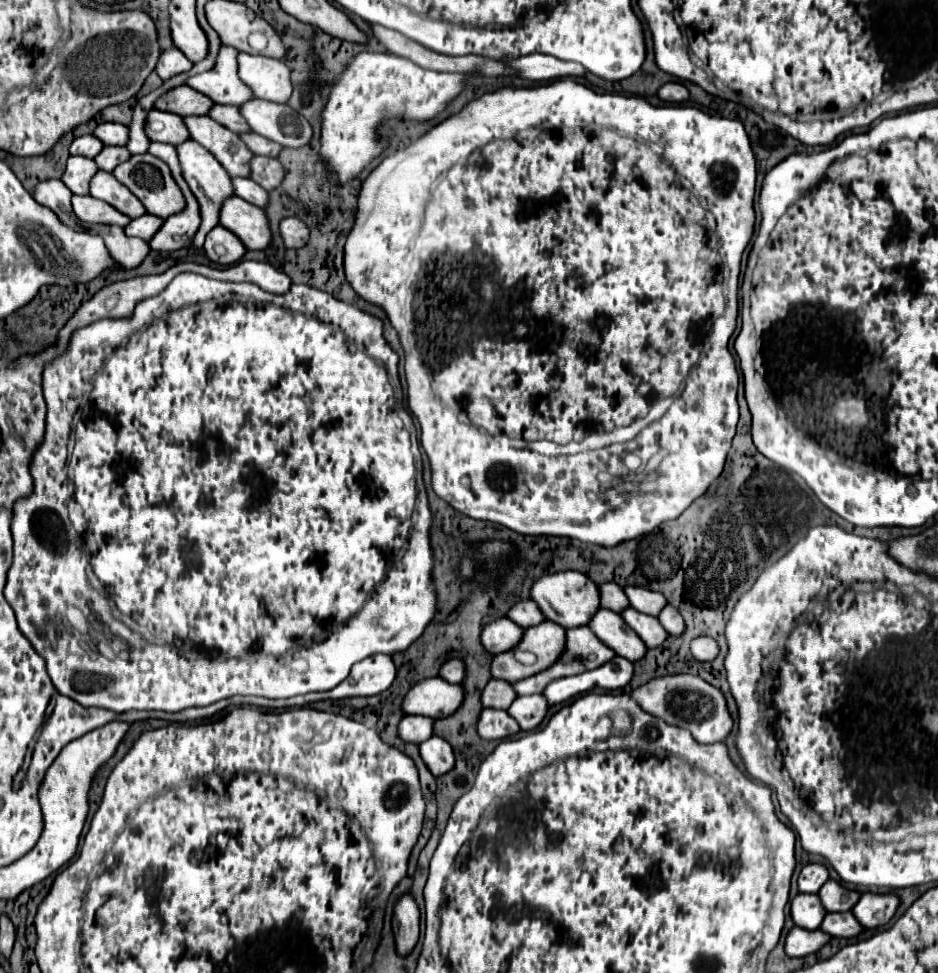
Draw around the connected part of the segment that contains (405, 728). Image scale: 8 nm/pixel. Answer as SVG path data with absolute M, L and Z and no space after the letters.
M405 716L399 722L397 732L405 742L421 744L427 736L433 736L433 724L435 724L435 720L427 718L427 716Z

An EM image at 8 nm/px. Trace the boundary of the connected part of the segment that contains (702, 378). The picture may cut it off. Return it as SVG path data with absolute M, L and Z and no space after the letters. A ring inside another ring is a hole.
M567 77L567 78L560 78L560 79L556 79L556 80L553 80L553 81L551 81L551 84L545 84L545 86L537 86L537 88L501 88L501 90L497 90L497 92L491 92L491 94L483 94L483 96L481 96L481 98L477 98L477 100L471 100L471 102L469 102L469 104L465 104L465 108L463 108L463 110L461 110L461 112L459 112L459 114L453 114L453 116L449 116L449 118L447 118L447 120L443 120L443 122L439 122L439 124L437 124L437 126L433 126L433 128L431 128L431 130L427 130L427 132L425 132L425 134L423 134L423 136L421 136L421 138L417 138L417 140L415 140L415 142L413 142L413 144L409 144L409 146L407 146L407 148L405 148L405 150L399 150L399 152L395 152L395 154L391 154L391 158L385 158L385 160L383 160L383 162L381 162L381 164L379 164L379 166L377 166L377 168L375 168L375 170L373 170L373 172L371 172L371 174L369 174L369 176L367 176L367 178L365 178L365 182L363 182L363 184L361 184L361 192L359 192L359 196L357 196L357 212L355 212L355 224L353 224L353 230L351 230L351 232L349 232L349 236L347 236L347 242L345 242L345 254L343 254L343 266L345 266L345 278L347 278L347 282L349 282L349 284L351 284L351 288L353 288L353 290L355 290L355 292L357 292L357 294L359 294L359 296L361 296L361 298L363 298L363 300L365 300L365 302L369 302L369 304L375 304L375 306L379 306L379 308L383 308L383 310L385 310L385 314L387 314L387 318L389 318L389 322L391 322L391 326L393 326L393 328L395 328L395 330L397 330L397 334L399 334L399 342L401 342L401 346L403 346L403 350L405 350L405 380L407 380L407 406L409 406L409 410L411 410L411 414L413 414L413 416L415 416L415 418L417 418L417 420L419 420L419 426L421 426L421 446L423 446L423 450L425 450L425 454L427 454L427 458L429 458L429 464L431 464L431 486L433 486L433 490L435 490L435 494L437 494L437 496L439 496L439 498L441 498L441 500L445 500L445 502L447 502L447 504L451 504L451 506L453 506L453 508L455 508L455 510L459 510L459 512L463 512L463 514L467 514L467 516L471 516L471 518L475 518L475 520L489 520L489 522L497 522L497 524L503 524L503 526L507 526L507 528L511 528L511 530L515 530L515 532L519 532L519 534L531 534L531 536L537 536L537 534L549 534L549 536L567 536L567 538L577 538L577 540L581 540L581 542L591 542L591 544L597 544L597 546L617 546L617 544L621 544L621 542L625 542L625 540L631 540L631 538L637 538L637 536L641 536L641 534L649 534L649 532L651 532L651 530L653 530L653 528L657 528L657 526L659 526L659 524L661 524L661 522L667 522L667 520L675 520L675 518L679 518L679 516L681 516L681 514L683 514L683 510L685 510L685 508L687 508L687 506L689 506L689 504L691 504L691 502L693 502L693 500L697 500L697 498L699 498L699 496L703 496L703 494L705 494L705 492L707 492L707 488L709 488L709 486L711 486L711 484L713 484L713 482L715 482L715 480L717 480L717 478L719 478L719 474L721 474L721 472L723 472L723 466L725 466L725 458L727 458L727 452L729 452L729 448L731 448L731 440L733 440L733 436L735 436L735 426L737 426L737 424L738 424L738 420L739 420L739 405L738 405L738 402L737 402L737 391L738 391L738 386L739 386L739 375L738 375L738 371L737 371L737 368L735 368L735 360L733 360L733 356L731 356L731 352L729 352L729 347L728 347L728 343L729 343L729 339L730 339L730 337L731 337L731 335L732 335L732 334L733 334L733 332L734 332L734 330L735 330L735 328L736 328L736 324L737 324L737 317L738 317L738 314L739 314L739 303L738 303L738 286L739 286L739 274L740 274L740 265L741 265L741 258L742 258L742 254L743 254L743 252L744 252L744 250L745 250L745 246L747 246L747 244L749 244L749 240L751 240L751 236L753 236L753 228L755 228L755 210L753 210L753 198L755 198L755 176L757 176L757 170L755 170L755 156L753 156L753 150L751 150L751 144L749 144L749 136L747 136L747 132L745 132L745 128L743 128L743 124L741 124L741 122L739 122L739 120L729 120L729 118L726 118L726 117L722 117L722 116L719 116L719 115L710 115L710 114L707 114L707 113L705 113L705 112L703 112L703 111L702 111L702 110L700 110L700 109L699 109L699 108L697 108L697 107L691 107L691 106L686 106L686 107L685 107L685 106L683 106L683 105L662 105L662 106L651 106L651 104L649 104L649 102L647 102L647 100L643 100L643 98L637 98L637 96L626 96L626 95L622 95L622 94L620 94L620 93L617 93L617 92L614 92L614 93L604 93L604 94L598 94L598 93L596 93L596 92L594 92L594 91L593 91L593 90L589 90L589 88L588 88L588 87L586 87L586 86L584 86L584 85L583 85L583 84L581 84L581 83L579 83L579 82L577 82L577 81L576 81L576 80L575 80L575 79L574 79L574 78L572 78L572 77ZM651 142L653 142L653 144L657 144L657 146L661 146L661 148L663 148L663 154L657 154L657 152L653 152L653 148L651 148L651 146L649 146L649 144L651 144ZM435 236L439 236L439 238L441 238L441 242L443 242L443 244L435 244ZM719 248L721 248L721 250L720 250L720 255L724 255L724 256L725 256L725 268L729 268L729 270L730 270L730 274L729 274L729 280L728 280L728 284L727 284L727 292L726 292L726 302L725 302L725 296L723 296L723 278L721 278L721 256L719 256ZM541 358L551 358L551 372L541 372ZM423 360L425 360L425 366L427 366L427 368L429 368L429 372L433 372L433 390L431 390L431 374L429 374L429 372L427 372L427 368L425 368L425 366L423 366ZM683 380L685 380L685 392L679 392L679 394L675 394L675 392L677 392L677 390L679 390L679 386L681 386L681 382L683 382ZM667 396L672 396L672 397L669 397L669 398L671 398L671 404L669 404L669 410L667 410L667 412L665 412L665 416L663 416L663 418L661 418L661 420L657 420L657 422L653 422L653 424L651 424L651 426L647 426L647 424L649 424L649 422L651 422L651 416L649 416L649 414L647 414L647 412L649 412L649 410L650 410L650 407L651 407L651 405L652 405L652 404L651 404L651 403L652 403L652 402L654 402L654 401L658 401L658 399L663 399L663 398L667 398ZM459 412L461 412L461 414L465 414L465 416L467 416L467 418L469 418L469 420L461 420L461 414L459 414ZM637 418L641 418L641 420L639 420L639 428L643 428L643 430L641 430L641 432L639 432L639 436L637 436L637 438L631 438L631 434L633 434L633 430L631 430L631 426L629 426L629 424L631 424L631 422L633 422L633 420L637 420ZM606 473L607 473L607 474L609 474L609 475L610 475L610 476L615 476L615 477L617 477L617 478L615 478L615 480L613 480L613 482L611 482L611 480L607 480L607 482L606 482L606 476L604 476L604 474L606 474Z

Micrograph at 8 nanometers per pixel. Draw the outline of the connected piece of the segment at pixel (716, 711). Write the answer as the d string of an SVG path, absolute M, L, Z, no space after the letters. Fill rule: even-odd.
M675 674L675 676L655 678L649 684L631 692L631 696L639 702L639 706L645 712L649 712L657 718L663 718L665 722L669 722L673 726L689 730L699 744L723 742L733 728L733 720L727 710L723 692L691 674ZM691 704L693 704L693 710L691 710Z

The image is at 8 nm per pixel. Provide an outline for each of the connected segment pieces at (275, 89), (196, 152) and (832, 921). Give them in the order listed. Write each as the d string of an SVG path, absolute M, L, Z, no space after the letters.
M241 52L237 60L239 78L253 90L255 98L265 98L271 102L287 102L291 98L293 84L285 62L245 52Z
M187 140L183 144L177 146L177 152L179 152L179 160L181 160L181 168L183 168L183 176L191 188L191 192L195 194L195 198L199 200L201 204L201 228L197 230L197 236L193 238L193 244L195 248L201 248L203 246L203 240L207 236L209 230L213 230L217 224L219 224L219 210L221 210L221 204L231 198L235 194L233 190L233 182L231 182L231 176L227 174L227 170L207 152L207 148L203 148L201 144L197 144L195 140Z
M839 912L839 914L827 914L821 924L821 930L835 938L853 938L863 930L863 926L851 912Z

